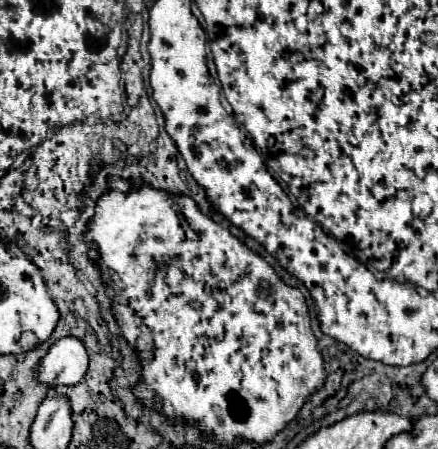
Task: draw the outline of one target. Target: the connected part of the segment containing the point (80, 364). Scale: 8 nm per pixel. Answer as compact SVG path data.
M63 337L51 345L49 353L43 357L37 369L37 379L41 383L53 385L77 385L89 367L89 355L85 345L77 337Z

